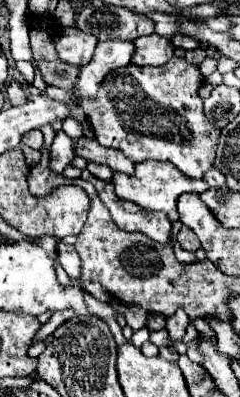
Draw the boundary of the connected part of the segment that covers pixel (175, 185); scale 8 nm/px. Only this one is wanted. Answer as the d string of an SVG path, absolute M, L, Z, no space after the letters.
M142 161L142 163L136 163L136 171L134 175L126 175L126 173L114 173L114 189L116 189L116 195L120 199L126 199L126 201L132 201L144 209L150 209L150 211L164 211L170 221L178 221L178 209L176 209L176 203L178 203L178 197L182 193L204 193L208 189L206 181L198 179L190 179L190 177L182 177L182 173L178 173L178 169L174 169L174 165L170 165L168 161Z

